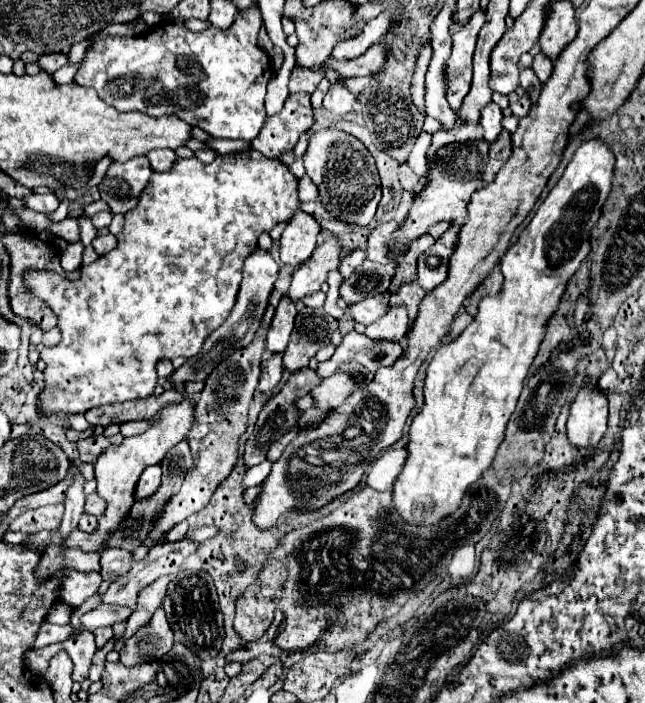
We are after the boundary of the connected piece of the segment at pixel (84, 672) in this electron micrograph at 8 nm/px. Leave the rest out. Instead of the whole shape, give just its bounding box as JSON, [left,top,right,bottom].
[53,630,97,682]

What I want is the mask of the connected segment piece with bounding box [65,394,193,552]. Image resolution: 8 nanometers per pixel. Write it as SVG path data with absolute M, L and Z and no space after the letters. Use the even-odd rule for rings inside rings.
M185 394L185 400L181 404L171 404L167 406L163 412L159 412L157 416L151 418L151 428L139 436L131 436L131 438L123 438L123 442L119 446L109 446L97 460L95 464L95 480L97 480L97 494L107 502L107 508L103 512L103 516L99 516L99 526L93 532L71 532L73 536L65 538L65 543L69 548L79 548L83 552L103 552L107 542L107 532L115 532L115 528L119 528L119 524L123 524L123 520L127 520L131 506L135 504L135 488L139 482L141 472L151 466L151 464L159 464L165 454L185 438L185 434L189 432L189 428L193 426L193 402L191 398Z

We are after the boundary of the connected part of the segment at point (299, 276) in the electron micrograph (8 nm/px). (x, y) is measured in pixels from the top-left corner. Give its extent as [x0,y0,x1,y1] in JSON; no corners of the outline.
[285,236,341,300]

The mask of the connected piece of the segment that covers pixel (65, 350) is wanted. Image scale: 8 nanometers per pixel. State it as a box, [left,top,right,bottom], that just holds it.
[25,148,301,412]

